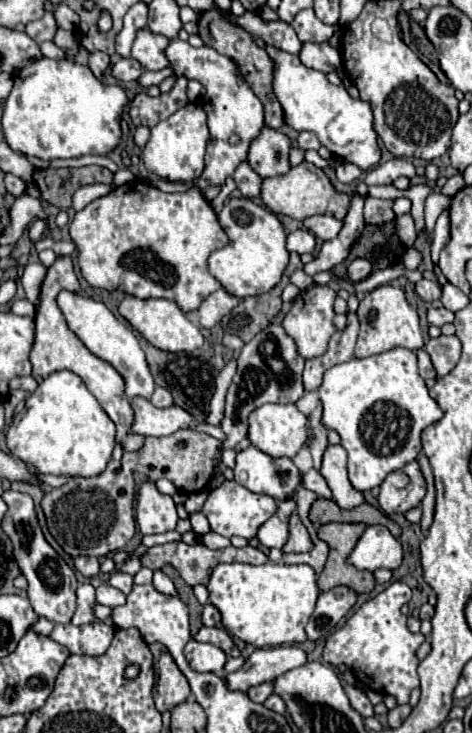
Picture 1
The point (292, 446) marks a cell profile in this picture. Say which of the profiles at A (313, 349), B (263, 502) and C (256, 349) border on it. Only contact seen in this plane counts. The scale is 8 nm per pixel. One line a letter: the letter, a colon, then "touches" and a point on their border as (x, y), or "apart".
A: apart
B: apart
C: touches (258, 408)

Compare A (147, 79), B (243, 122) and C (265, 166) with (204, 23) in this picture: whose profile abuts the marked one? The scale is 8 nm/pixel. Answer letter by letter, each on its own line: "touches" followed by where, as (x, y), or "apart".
A: apart
B: touches (241, 76)
C: touches (271, 128)

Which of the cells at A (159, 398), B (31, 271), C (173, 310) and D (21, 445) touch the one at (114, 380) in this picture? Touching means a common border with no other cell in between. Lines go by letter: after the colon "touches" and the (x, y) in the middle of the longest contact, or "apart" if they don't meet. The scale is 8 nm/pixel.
A: apart
B: touches (41, 287)
C: apart
D: touches (91, 394)

